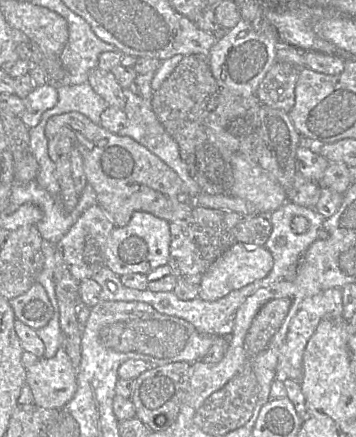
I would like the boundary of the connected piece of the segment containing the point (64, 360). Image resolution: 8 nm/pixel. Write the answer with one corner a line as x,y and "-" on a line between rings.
63,347
52,358
39,358
26,370
26,385
32,391
34,404
47,409
63,409
74,397
77,371

